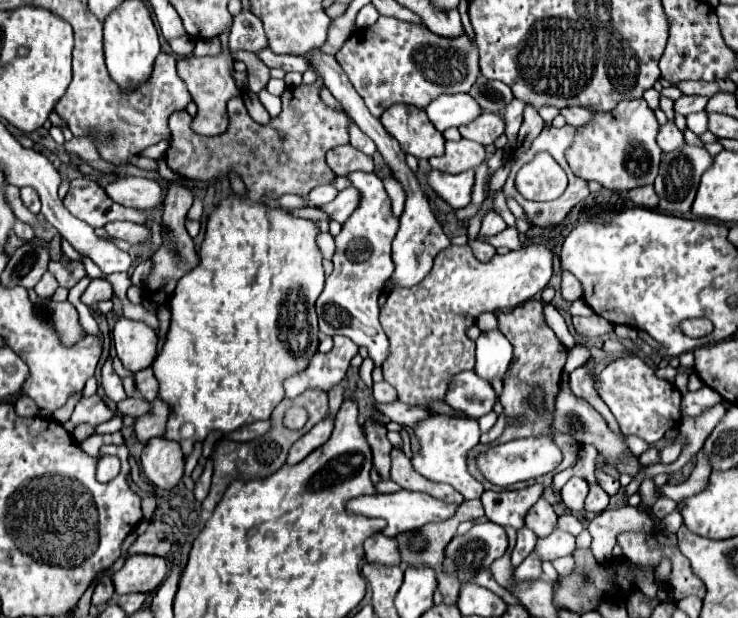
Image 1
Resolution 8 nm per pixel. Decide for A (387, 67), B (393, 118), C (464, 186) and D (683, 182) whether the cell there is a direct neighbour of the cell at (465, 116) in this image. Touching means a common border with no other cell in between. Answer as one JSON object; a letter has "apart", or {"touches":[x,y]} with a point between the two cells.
{"A":{"touches":[444,94]},"B":{"touches":[432,122]},"C":"apart","D":"apart"}

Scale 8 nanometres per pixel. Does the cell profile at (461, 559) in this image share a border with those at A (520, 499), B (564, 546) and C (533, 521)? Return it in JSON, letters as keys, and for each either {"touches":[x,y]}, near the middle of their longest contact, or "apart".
{"A":{"touches":[497,523]},"B":"apart","C":"apart"}

